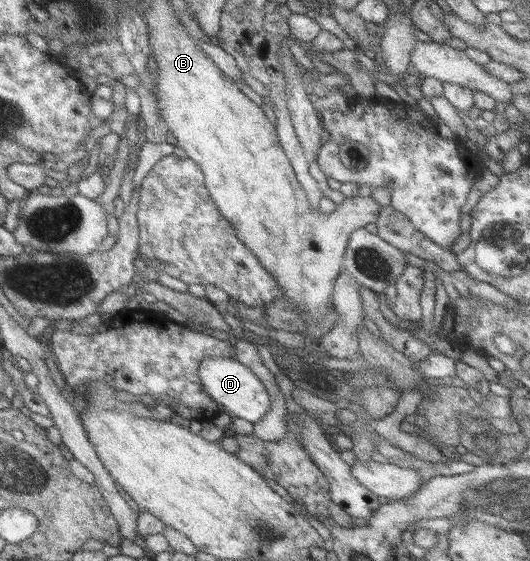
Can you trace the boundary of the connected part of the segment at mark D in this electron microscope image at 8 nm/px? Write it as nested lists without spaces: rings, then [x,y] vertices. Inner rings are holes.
[[[204,358],[199,363],[198,377],[203,390],[214,400],[221,411],[230,417],[242,418],[249,422],[257,422],[270,407],[267,391],[258,376],[233,358]]]

